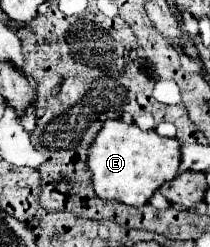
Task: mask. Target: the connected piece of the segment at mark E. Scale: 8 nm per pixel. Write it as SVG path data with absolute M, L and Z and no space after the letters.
M120 119L106 121L90 147L88 169L92 171L94 191L100 199L114 199L132 207L140 207L168 181L180 173L178 139L160 137L156 131L142 131L138 125L126 125Z

